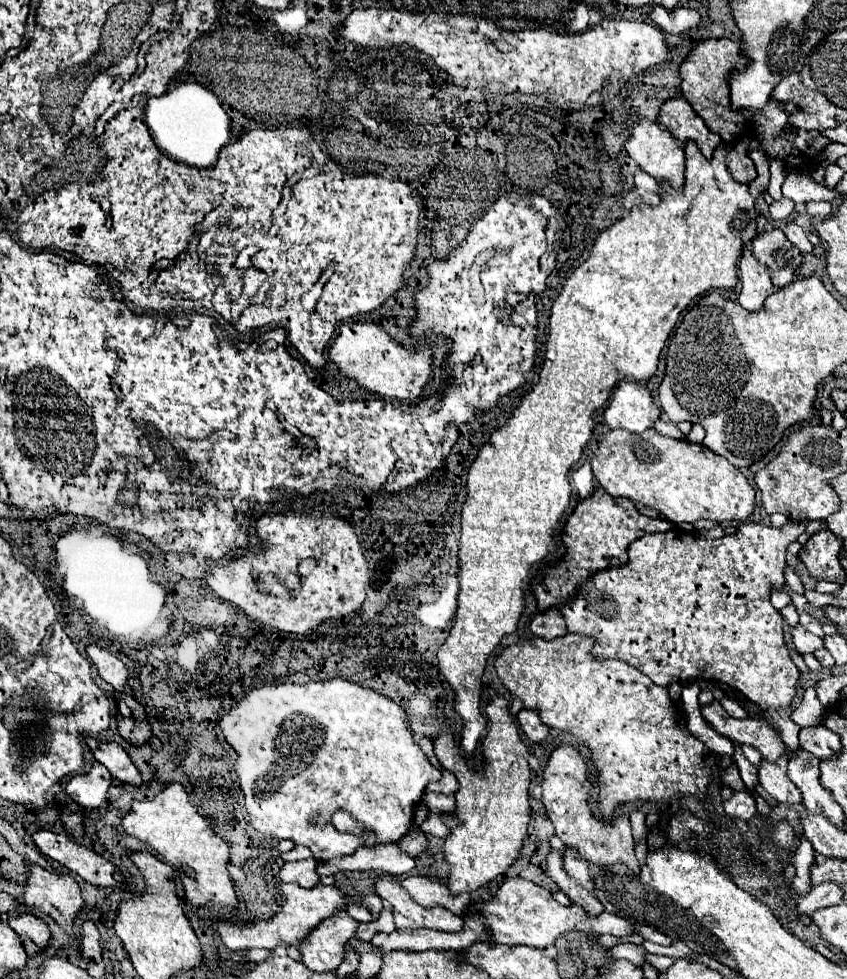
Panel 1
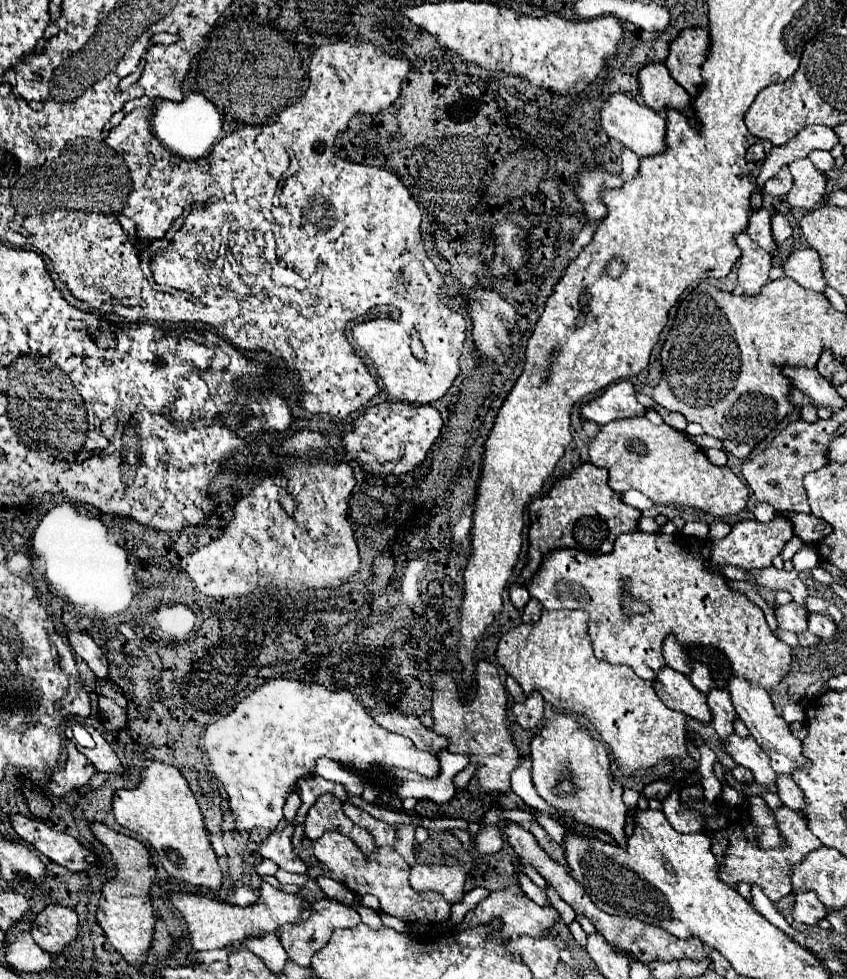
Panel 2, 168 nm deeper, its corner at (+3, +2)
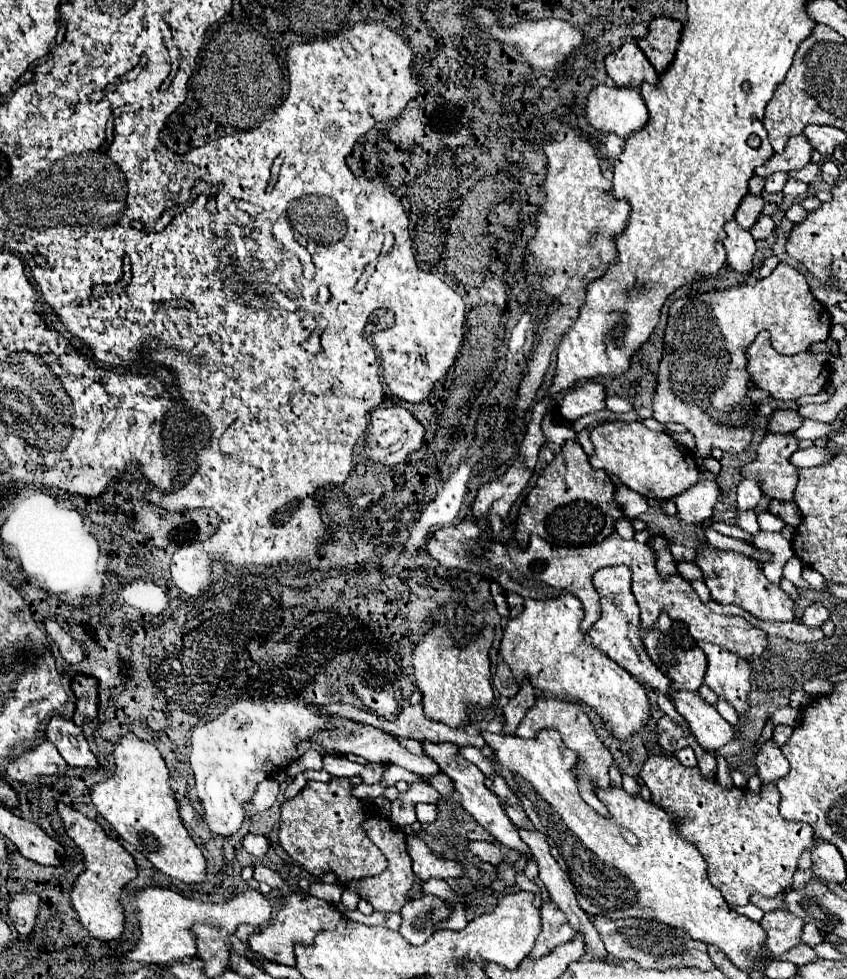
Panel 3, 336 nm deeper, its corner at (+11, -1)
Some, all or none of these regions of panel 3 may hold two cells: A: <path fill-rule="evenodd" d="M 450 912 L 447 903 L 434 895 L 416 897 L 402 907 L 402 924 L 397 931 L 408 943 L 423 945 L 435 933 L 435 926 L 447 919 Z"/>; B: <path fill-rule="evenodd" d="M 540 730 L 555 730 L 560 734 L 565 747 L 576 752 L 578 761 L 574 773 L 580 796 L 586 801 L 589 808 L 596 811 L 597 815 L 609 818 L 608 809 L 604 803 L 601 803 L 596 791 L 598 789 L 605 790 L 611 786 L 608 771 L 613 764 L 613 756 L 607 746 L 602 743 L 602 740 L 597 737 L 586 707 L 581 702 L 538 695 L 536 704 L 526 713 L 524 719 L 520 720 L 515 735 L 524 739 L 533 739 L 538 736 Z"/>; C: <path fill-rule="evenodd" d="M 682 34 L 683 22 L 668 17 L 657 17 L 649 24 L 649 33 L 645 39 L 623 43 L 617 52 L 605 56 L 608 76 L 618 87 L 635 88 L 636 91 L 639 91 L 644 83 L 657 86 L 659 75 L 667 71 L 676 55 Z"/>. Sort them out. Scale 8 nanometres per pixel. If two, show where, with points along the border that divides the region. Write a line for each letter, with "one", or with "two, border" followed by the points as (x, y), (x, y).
A: one
B: one
C: two, border (637, 42), (637, 46), (659, 74)

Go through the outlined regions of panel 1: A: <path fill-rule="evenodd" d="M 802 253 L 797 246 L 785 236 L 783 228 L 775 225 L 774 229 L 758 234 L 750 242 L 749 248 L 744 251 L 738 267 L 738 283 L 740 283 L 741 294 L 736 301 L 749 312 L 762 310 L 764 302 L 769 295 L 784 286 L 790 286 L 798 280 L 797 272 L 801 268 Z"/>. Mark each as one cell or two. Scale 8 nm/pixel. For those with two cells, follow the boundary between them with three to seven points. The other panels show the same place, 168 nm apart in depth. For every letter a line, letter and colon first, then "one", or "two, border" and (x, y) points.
A: two, border (748, 248), (754, 257), (767, 269), (770, 282), (776, 288)

